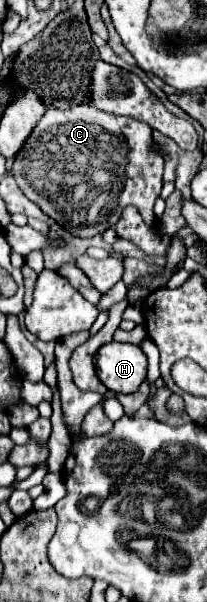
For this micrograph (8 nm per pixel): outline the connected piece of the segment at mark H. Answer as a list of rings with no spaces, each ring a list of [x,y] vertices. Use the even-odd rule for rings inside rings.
[[[107,343],[97,351],[97,375],[101,383],[117,393],[135,393],[147,377],[147,357],[139,345],[133,343]]]

